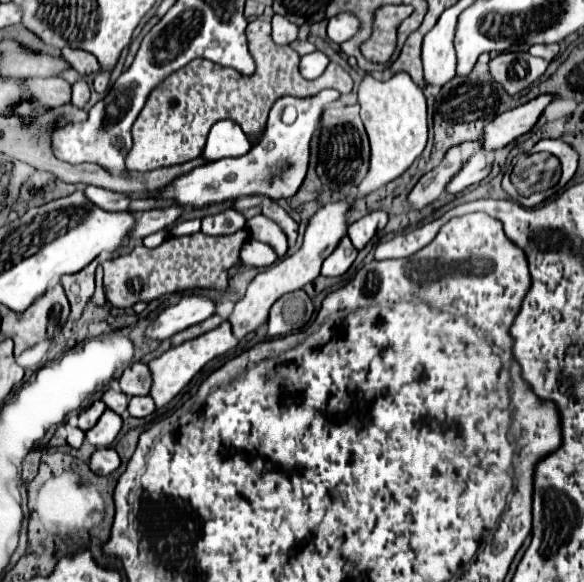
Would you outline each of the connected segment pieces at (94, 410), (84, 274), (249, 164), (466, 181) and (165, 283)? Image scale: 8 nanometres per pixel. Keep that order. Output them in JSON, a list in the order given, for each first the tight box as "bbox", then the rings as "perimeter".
[{"bbox":[79,400,105,432],"perimeter":[[[97,400],[97,402],[93,402],[87,410],[83,410],[81,414],[79,414],[79,428],[83,430],[83,432],[87,432],[91,426],[95,426],[95,422],[101,418],[101,414],[105,412],[105,402],[103,400]]]},{"bbox":[61,262,97,318],"perimeter":[[[91,262],[89,266],[85,266],[85,270],[61,278],[61,284],[63,284],[65,294],[69,298],[69,304],[71,304],[71,316],[73,318],[79,318],[81,316],[85,304],[93,296],[95,268],[97,268],[97,262]]]},{"bbox":[127,90,341,208],"perimeter":[[[323,90],[317,96],[311,98],[295,98],[295,96],[283,96],[279,98],[269,114],[267,130],[263,138],[245,154],[239,158],[223,158],[217,162],[207,162],[203,166],[193,168],[191,172],[185,172],[177,176],[173,182],[169,182],[165,188],[159,190],[143,190],[137,194],[127,194],[129,198],[161,198],[171,200],[173,204],[179,204],[183,208],[207,208],[213,204],[223,204],[227,200],[235,200],[241,196],[253,196],[261,194],[271,200],[291,198],[299,190],[307,166],[309,166],[309,148],[311,138],[323,118],[323,110],[327,104],[335,102],[341,94],[337,90]]]},{"bbox":[445,150,491,194],"perimeter":[[[477,150],[463,166],[461,170],[451,178],[451,182],[447,184],[445,192],[447,194],[459,194],[465,188],[479,184],[491,170],[491,162],[489,162],[491,154],[485,154],[485,150]]]},{"bbox":[103,230,249,308],"perimeter":[[[247,230],[233,236],[205,236],[203,232],[191,236],[171,236],[155,250],[135,246],[127,254],[103,262],[105,270],[105,296],[113,306],[129,308],[135,302],[151,302],[163,294],[179,292],[185,288],[227,288],[227,272],[239,262],[239,250],[249,238]]]}]

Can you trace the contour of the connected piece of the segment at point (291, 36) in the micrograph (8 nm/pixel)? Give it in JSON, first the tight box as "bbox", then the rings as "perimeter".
{"bbox":[273,16,299,46],"perimeter":[[[273,16],[273,42],[283,46],[283,44],[291,44],[299,34],[299,26],[295,26],[293,22],[289,22],[285,16]]]}

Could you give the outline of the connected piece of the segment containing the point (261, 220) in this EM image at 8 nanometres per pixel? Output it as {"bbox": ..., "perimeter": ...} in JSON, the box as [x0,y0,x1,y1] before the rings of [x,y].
{"bbox":[246,215,287,258],"perimeter":[[[257,215],[247,220],[246,228],[249,230],[251,238],[273,246],[273,250],[277,252],[279,258],[285,256],[287,236],[285,236],[285,232],[279,230],[279,226],[273,220],[269,220],[264,215]]]}

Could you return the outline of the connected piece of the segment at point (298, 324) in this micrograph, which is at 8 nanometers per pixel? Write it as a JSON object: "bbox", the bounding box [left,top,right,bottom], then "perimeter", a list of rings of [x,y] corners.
{"bbox":[269,290,313,338],"perimeter":[[[303,290],[281,296],[269,312],[269,338],[279,338],[301,330],[313,316],[313,302]]]}

